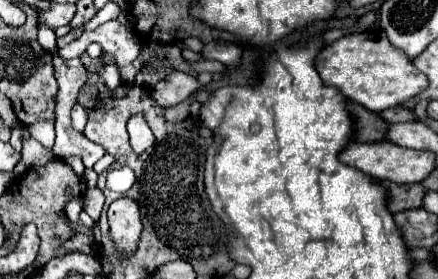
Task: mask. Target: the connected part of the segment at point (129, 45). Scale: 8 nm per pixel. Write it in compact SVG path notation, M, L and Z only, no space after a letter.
M110 20L102 26L98 26L96 30L86 30L78 40L74 40L72 44L60 48L58 54L62 54L62 58L66 58L66 60L76 58L82 52L86 52L86 46L90 42L98 42L102 46L102 50L114 54L116 66L120 68L122 82L126 82L126 84L134 82L136 70L132 68L132 60L140 54L142 44L130 28L126 28L118 20Z

